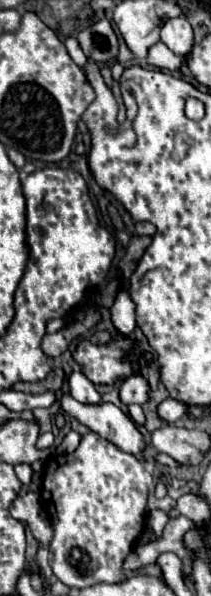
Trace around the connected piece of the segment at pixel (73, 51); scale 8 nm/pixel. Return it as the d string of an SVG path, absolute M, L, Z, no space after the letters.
M68 37L65 41L65 46L73 61L75 61L81 70L84 71L83 68L87 64L88 59L84 56L77 39L74 37Z

